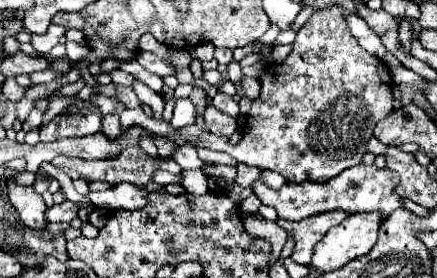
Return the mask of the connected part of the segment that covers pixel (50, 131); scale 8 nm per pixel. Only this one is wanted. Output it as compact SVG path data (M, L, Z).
M89 100L75 102L67 108L67 112L55 116L47 126L41 128L41 142L53 142L65 136L97 134L101 130L101 120L103 116Z

